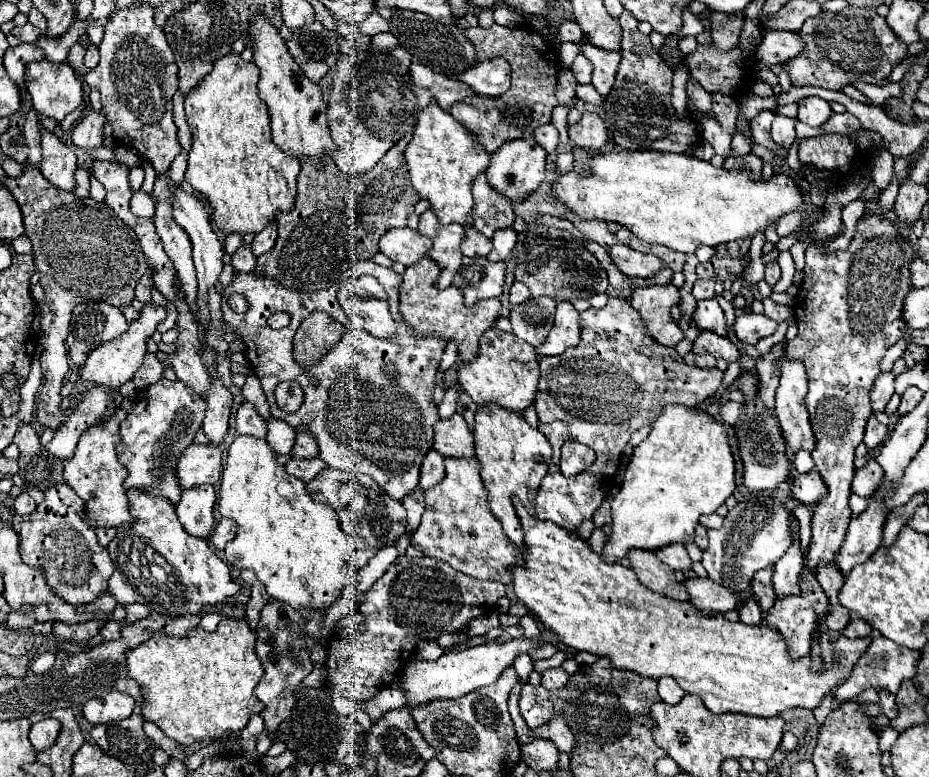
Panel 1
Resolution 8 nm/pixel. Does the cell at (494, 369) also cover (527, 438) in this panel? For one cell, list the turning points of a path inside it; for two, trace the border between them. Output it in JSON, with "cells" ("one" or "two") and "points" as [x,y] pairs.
{"cells":"two","points":[[479,408],[487,407],[488,405],[495,403],[498,407],[503,407],[504,409],[509,409],[510,411],[515,411],[516,413],[522,414]]}

